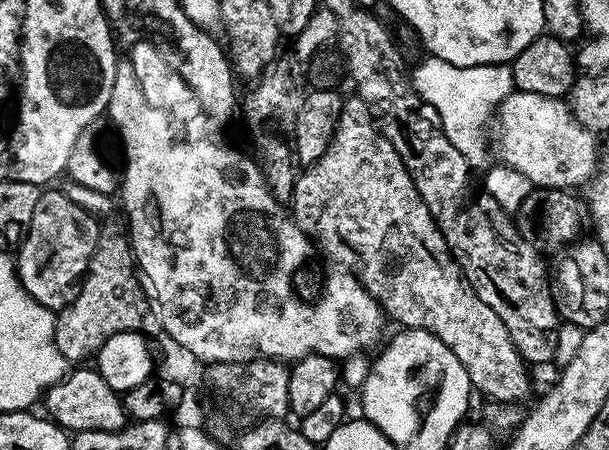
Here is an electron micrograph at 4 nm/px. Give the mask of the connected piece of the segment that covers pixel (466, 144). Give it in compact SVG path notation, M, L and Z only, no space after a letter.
M431 55L425 56L425 58L425 61L416 70L414 68L411 70L410 80L413 89L416 90L416 94L425 106L433 105L436 108L435 116L438 121L438 116L440 116L439 124L445 135L450 139L450 143L454 143L454 147L458 147L458 151L462 151L462 155L469 163L486 160L488 153L490 157L490 141L484 138L484 124L491 117L493 120L497 116L501 103L514 91L511 64L458 67Z

